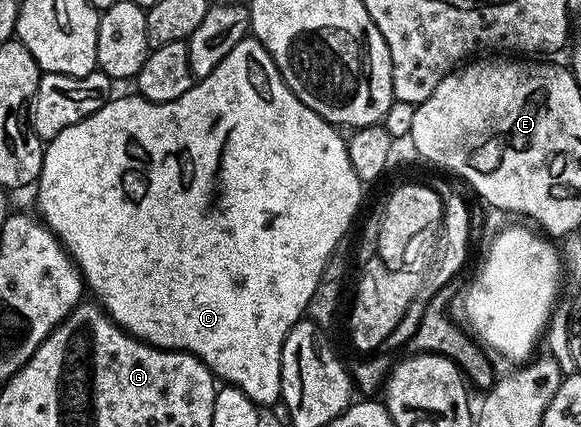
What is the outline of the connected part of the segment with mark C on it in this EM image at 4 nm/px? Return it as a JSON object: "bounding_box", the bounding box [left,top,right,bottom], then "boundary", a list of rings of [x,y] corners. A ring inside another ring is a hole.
{"bounding_box":[36,38,364,406],"boundary":[[[247,38],[241,40],[221,60],[216,66],[216,70],[212,70],[212,74],[201,77],[195,83],[194,87],[189,88],[184,94],[180,94],[180,98],[176,98],[172,102],[157,104],[137,94],[122,96],[119,100],[111,98],[106,101],[104,106],[100,106],[100,110],[96,110],[96,114],[92,114],[88,118],[84,118],[80,122],[68,126],[68,130],[60,130],[60,134],[56,134],[56,138],[52,138],[45,145],[42,154],[42,172],[36,181],[36,189],[38,188],[38,209],[36,209],[36,212],[42,223],[62,241],[62,247],[66,249],[66,253],[70,255],[70,259],[73,260],[78,271],[81,272],[85,287],[89,291],[91,288],[98,295],[96,297],[97,303],[106,309],[108,315],[125,332],[131,332],[137,340],[143,340],[144,343],[150,344],[153,348],[167,348],[173,352],[190,352],[196,358],[203,360],[219,381],[244,390],[244,394],[248,394],[248,398],[254,401],[255,404],[259,406],[265,406],[265,404],[277,405],[282,395],[282,387],[280,386],[280,354],[284,346],[284,338],[288,334],[288,330],[292,330],[294,323],[303,319],[304,313],[309,309],[310,299],[320,282],[322,272],[326,268],[327,260],[334,255],[336,249],[341,245],[338,243],[341,242],[342,235],[349,230],[350,223],[353,222],[354,215],[357,214],[358,207],[362,204],[364,184],[358,180],[352,162],[349,161],[348,150],[346,148],[347,141],[344,139],[344,136],[342,138],[341,134],[343,135],[335,125],[329,124],[323,116],[316,114],[316,110],[304,106],[304,102],[300,102],[300,98],[296,98],[296,94],[284,82],[280,70],[272,62],[268,50],[264,50],[261,42],[253,38]]]}

